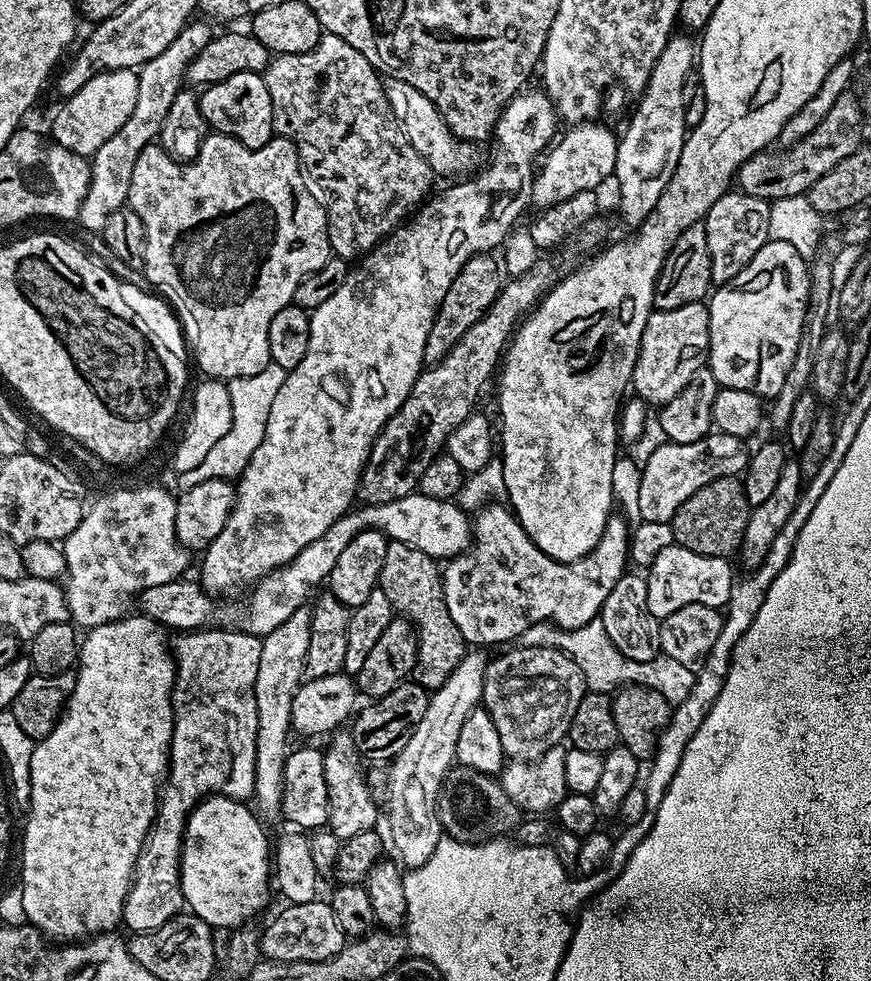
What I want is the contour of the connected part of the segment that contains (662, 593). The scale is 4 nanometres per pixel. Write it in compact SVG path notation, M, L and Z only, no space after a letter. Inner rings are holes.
M672 543L656 556L652 565L648 568L646 574L647 609L651 611L652 616L657 620L668 617L686 605L698 604L723 609L726 604L726 583L724 584L724 579L728 576L727 570L724 569L724 564L726 562L723 557L696 554L677 543Z

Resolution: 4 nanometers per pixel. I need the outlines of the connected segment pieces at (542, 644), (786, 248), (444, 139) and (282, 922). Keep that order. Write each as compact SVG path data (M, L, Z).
M600 619L591 620L586 626L563 629L551 623L536 623L518 637L523 648L552 648L566 653L583 672L585 689L590 692L613 693L624 685L636 684L659 692L672 706L681 704L689 697L697 675L693 669L660 653L648 662L634 662L618 651L606 635Z
M769 239L754 254L752 261L732 279L730 284L719 285L707 301L710 314L709 365L716 364L714 375L720 382L748 382L744 380L769 380L772 386L780 385L794 362L799 338L807 318L808 296L811 294L811 274L805 257L790 245Z
M394 79L387 81L386 91L410 146L414 146L414 150L418 150L418 154L422 154L422 158L432 167L432 171L437 177L456 176L452 178L460 178L465 174L475 173L481 167L481 145L470 140L460 140L452 135L450 126L446 126L442 114L434 106L434 102L430 102L430 98L426 98L426 94L414 90L414 86L410 86L406 82Z
M320 898L292 902L259 933L259 949L269 960L282 962L322 962L338 955L346 943L346 935L334 918L331 903Z

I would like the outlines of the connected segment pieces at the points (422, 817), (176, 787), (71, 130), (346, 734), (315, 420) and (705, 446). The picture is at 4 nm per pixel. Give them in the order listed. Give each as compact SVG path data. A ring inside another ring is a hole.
M465 651L454 674L450 674L450 678L446 678L446 682L429 695L422 722L418 722L410 742L406 742L406 746L394 757L387 769L386 797L388 796L388 824L392 827L392 844L396 847L395 855L399 863L409 869L423 866L430 854L434 854L434 846L438 846L442 839L436 801L440 798L444 776L453 767L462 724L475 708L481 707L484 698L484 675L488 669L489 657L480 652L483 651Z
M212 626L207 630L193 630L177 635L174 640L174 659L178 667L176 669L176 685L172 688L172 709L174 710L176 729L172 735L172 745L168 751L168 774L164 777L164 783L160 790L160 801L156 807L156 820L152 823L152 829L148 831L146 842L142 842L142 850L138 854L138 862L132 875L132 885L128 887L126 902L124 903L122 922L134 934L160 928L160 926L168 923L176 915L180 914L185 907L184 895L180 889L180 850L184 847L184 827L188 824L188 816L193 808L201 800L210 796L225 796L231 800L247 801L254 790L254 780L256 778L256 735L258 734L258 706L254 698L254 682L258 678L258 658L262 654L262 639L239 630L231 631L219 632L216 626Z
M110 68L107 70L97 71L82 86L82 90L75 92L73 96L67 97L64 104L56 112L56 117L52 120L51 139L58 141L66 150L74 150L74 154L79 156L92 157L102 146L102 142L110 142L114 134L126 124L134 112L134 102L138 102L138 75L130 68Z
M337 730L331 733L332 745L324 752L326 766L326 790L330 798L330 814L327 827L343 842L354 838L354 834L373 831L376 825L376 800L369 788L365 769L360 769L362 757L356 750L351 731Z
M537 90L537 92L528 91L521 91L514 97L504 107L504 113L500 115L500 120L496 123L494 140L497 140L500 145L497 146L496 153L492 156L492 165L489 168L487 166L481 167L475 175L463 182L453 183L456 185L453 188L446 189L445 192L438 193L439 191L437 191L435 193L435 196L437 195L436 200L429 199L411 217L410 222L401 224L396 231L384 237L371 252L359 261L359 264L361 263L360 268L353 267L349 271L346 282L342 282L342 286L338 286L338 290L334 290L334 294L330 294L330 298L326 298L326 302L322 302L322 306L311 309L309 346L306 347L306 356L302 359L302 362L299 362L298 366L288 372L286 382L282 382L282 386L278 386L278 394L274 394L274 402L270 406L270 418L266 422L266 434L262 438L258 450L254 450L250 462L240 473L238 483L235 485L236 501L232 507L230 518L226 518L226 526L222 526L222 534L218 534L218 538L211 540L208 547L203 549L204 565L200 568L201 577L199 576L199 579L209 593L232 592L235 588L245 587L244 589L247 589L249 586L255 585L256 581L262 579L266 574L270 574L284 564L289 564L299 552L306 550L306 546L310 546L310 542L314 542L314 538L322 538L322 534L326 534L326 530L330 530L330 526L334 526L334 522L338 522L338 518L342 518L344 513L353 507L360 491L360 475L366 466L368 455L378 438L378 434L384 429L388 419L400 409L402 402L406 402L414 382L420 377L421 371L425 367L426 338L432 329L436 311L442 306L442 298L446 298L446 290L450 290L450 282L454 282L454 278L458 278L458 270L462 270L462 266L471 256L488 254L499 249L507 237L511 235L513 229L521 223L519 222L520 215L530 208L534 165L537 163L536 155L541 151L540 156L553 143L554 137L557 135L558 117L552 99L547 94L540 90Z
M704 436L698 442L689 444L663 443L649 454L648 461L644 464L644 473L638 476L638 510L641 521L646 523L671 522L678 506L682 506L682 502L686 502L686 498L690 498L690 494L702 490L702 486L719 478L716 472L720 472L720 440L709 440L707 436Z

